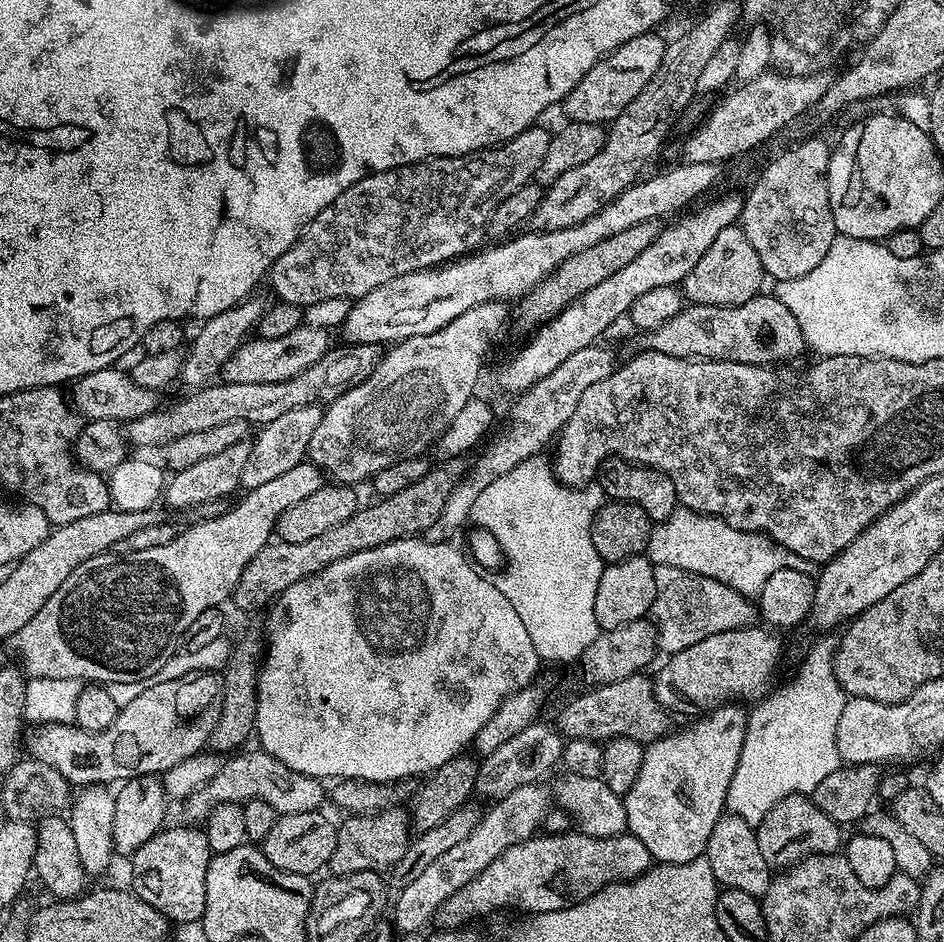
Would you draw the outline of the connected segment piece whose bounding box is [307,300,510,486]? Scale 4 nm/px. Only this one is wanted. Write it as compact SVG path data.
M491 300L490 302L482 302L478 306L474 306L470 310L466 310L466 314L458 314L458 318L454 318L454 322L450 322L446 326L442 326L442 330L434 330L434 334L418 334L417 336L411 336L408 340L402 340L398 344L393 344L391 347L387 349L381 355L380 361L378 362L378 366L374 366L374 370L369 374L369 376L364 379L364 381L361 384L358 384L354 386L353 388L348 388L346 390L346 394L342 394L340 397L338 397L337 400L332 401L331 404L327 405L327 407L324 408L324 413L322 414L322 422L318 422L318 430L314 430L314 438L310 438L310 446L308 447L308 455L307 459L311 461L311 463L316 464L320 467L321 472L324 473L325 477L331 478L335 483L338 484L347 484L349 486L360 486L360 483L371 481L372 475L375 474L378 470L386 470L386 466L394 466L399 462L399 460L415 460L417 458L423 457L425 455L424 451L431 449L433 445L436 443L436 440L439 439L443 432L447 430L447 426L450 422L453 421L455 417L458 415L458 410L462 408L462 406L466 405L466 402L470 402L472 397L474 397L474 393L477 391L476 383L480 380L480 371L484 368L484 359L488 356L488 347L492 344L492 339L495 338L496 335L500 332L500 327L503 326L504 323L507 322L509 316L510 320L510 308L507 303L501 302L499 300Z

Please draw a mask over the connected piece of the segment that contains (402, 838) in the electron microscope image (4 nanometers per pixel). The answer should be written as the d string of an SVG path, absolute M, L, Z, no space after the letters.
M399 806L388 808L382 812L368 815L349 815L344 821L339 821L336 829L336 841L334 842L334 854L330 854L326 868L331 875L345 876L355 872L378 872L387 873L406 854L410 843L410 812L407 807Z

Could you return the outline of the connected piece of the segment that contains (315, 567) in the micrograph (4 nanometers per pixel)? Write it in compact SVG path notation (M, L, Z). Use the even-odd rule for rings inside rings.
M459 458L445 460L440 467L444 468L429 467L426 475L418 478L414 486L406 486L406 490L398 490L398 494L383 497L376 502L380 504L357 507L355 514L346 518L346 522L325 530L315 538L309 538L307 542L277 539L268 543L265 548L258 550L258 554L254 554L254 558L250 558L246 570L242 570L242 578L238 578L232 603L244 612L256 612L264 607L267 609L284 591L294 586L294 582L318 574L330 566L330 562L338 562L338 558L346 558L350 554L358 554L362 550L370 550L395 540L405 540L407 536L419 537L427 533L428 528L438 522L438 514L442 514L446 498L450 498L454 486L458 486L470 464L467 459Z

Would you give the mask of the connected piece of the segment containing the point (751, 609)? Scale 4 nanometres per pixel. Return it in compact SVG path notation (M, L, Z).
M654 566L655 602L652 603L651 619L657 628L657 645L667 655L680 653L687 646L694 646L703 638L726 630L755 627L759 623L759 607L747 596L732 587L708 576L696 574L674 566Z

